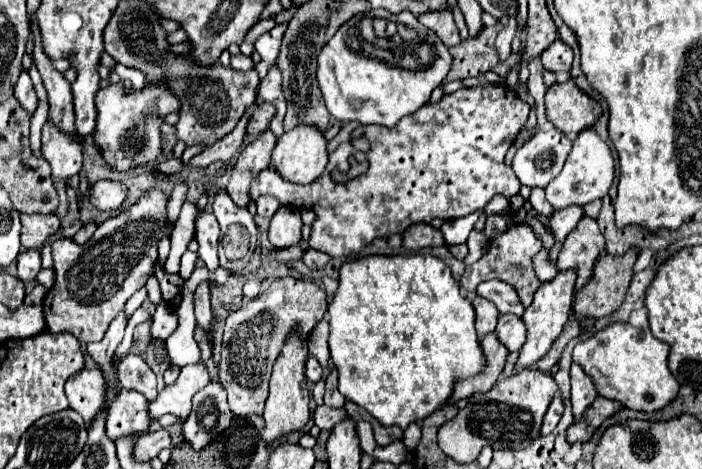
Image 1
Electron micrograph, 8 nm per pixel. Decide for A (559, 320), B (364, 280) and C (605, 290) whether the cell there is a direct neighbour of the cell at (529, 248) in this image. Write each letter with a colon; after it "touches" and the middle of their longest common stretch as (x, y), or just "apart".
A: touches (533, 295)
B: touches (460, 288)
C: apart

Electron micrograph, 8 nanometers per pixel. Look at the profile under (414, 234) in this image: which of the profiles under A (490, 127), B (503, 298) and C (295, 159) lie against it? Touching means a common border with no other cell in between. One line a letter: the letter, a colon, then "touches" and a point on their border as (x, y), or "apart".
A: touches (414, 223)
B: apart
C: apart

